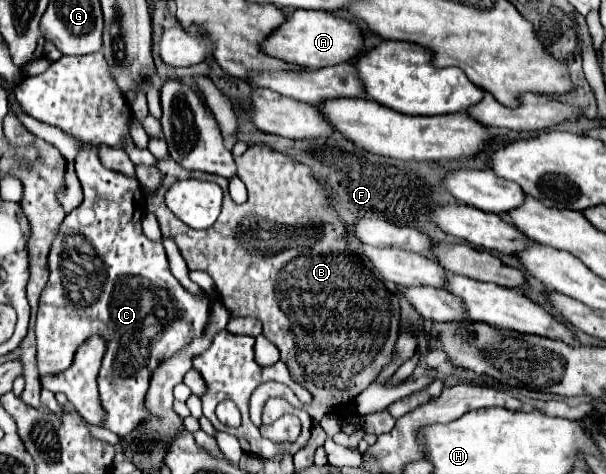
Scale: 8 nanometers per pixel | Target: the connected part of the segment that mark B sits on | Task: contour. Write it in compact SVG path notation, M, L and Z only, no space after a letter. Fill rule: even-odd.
M252 144L238 158L236 166L240 180L248 188L246 204L232 202L224 178L198 170L184 170L170 156L160 158L156 160L156 168L162 174L162 184L146 198L146 208L158 218L162 236L176 242L188 268L204 270L214 278L216 290L232 316L254 316L262 320L264 336L278 346L282 362L288 364L292 378L312 394L312 402L304 408L314 420L320 420L366 390L378 378L382 368L392 362L400 332L398 296L390 292L384 282L364 266L362 258L348 248L348 230L332 208L332 190L320 184L306 164L268 148L266 144ZM184 178L216 182L224 190L222 212L206 230L192 230L184 222L176 222L176 216L164 204L164 192L176 180Z

